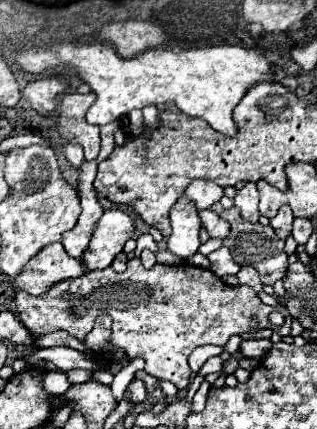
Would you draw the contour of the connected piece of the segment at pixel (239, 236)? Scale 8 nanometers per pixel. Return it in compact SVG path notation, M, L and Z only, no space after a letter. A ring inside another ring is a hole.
M231 207L231 209L225 209L221 213L223 219L227 219L231 223L231 233L223 239L223 245L229 247L233 259L237 259L239 265L251 265L259 271L259 277L261 277L261 283L263 285L273 285L277 279L283 279L285 273L287 273L287 255L283 251L283 241L277 239L275 231L271 225L261 225L261 223L249 223L241 217L239 209L237 207Z

